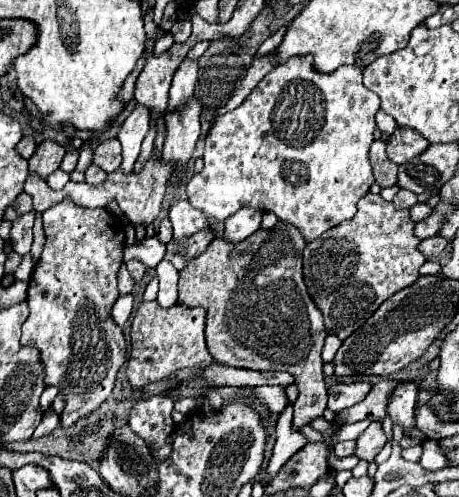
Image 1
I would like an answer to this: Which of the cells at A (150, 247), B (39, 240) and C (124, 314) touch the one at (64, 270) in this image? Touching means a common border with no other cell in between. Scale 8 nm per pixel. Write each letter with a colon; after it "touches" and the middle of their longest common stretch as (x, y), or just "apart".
A: touches (122, 254)
B: touches (45, 236)
C: touches (111, 312)

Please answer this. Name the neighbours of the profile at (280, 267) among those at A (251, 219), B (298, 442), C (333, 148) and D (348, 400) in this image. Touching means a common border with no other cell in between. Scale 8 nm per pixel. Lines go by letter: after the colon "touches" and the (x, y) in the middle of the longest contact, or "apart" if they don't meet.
A: touches (240, 240)
B: touches (292, 419)
C: touches (296, 227)
D: touches (326, 398)

